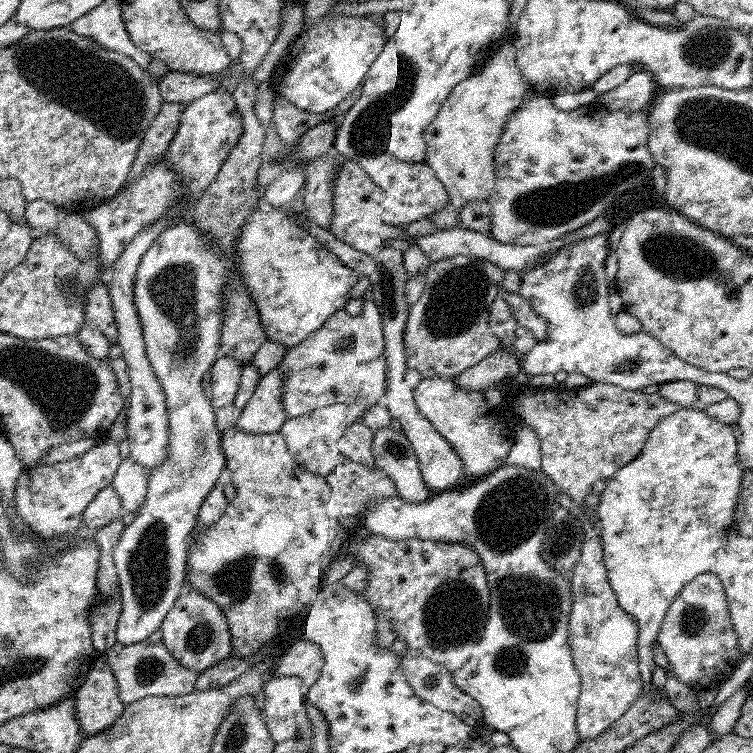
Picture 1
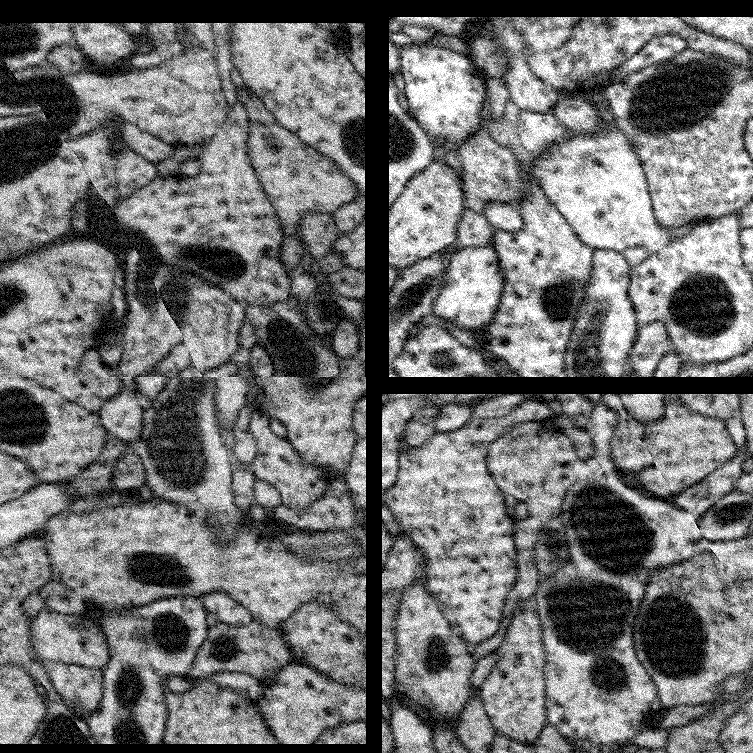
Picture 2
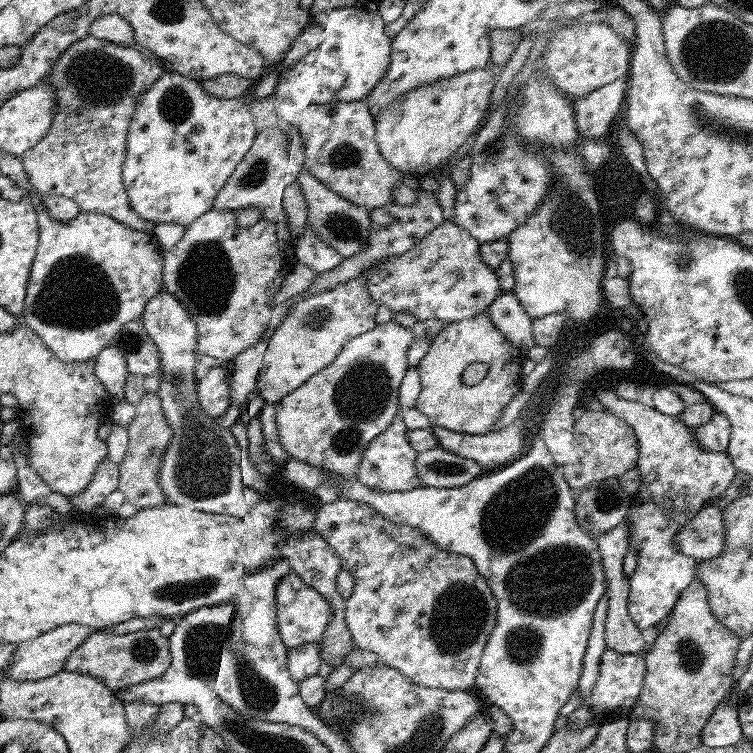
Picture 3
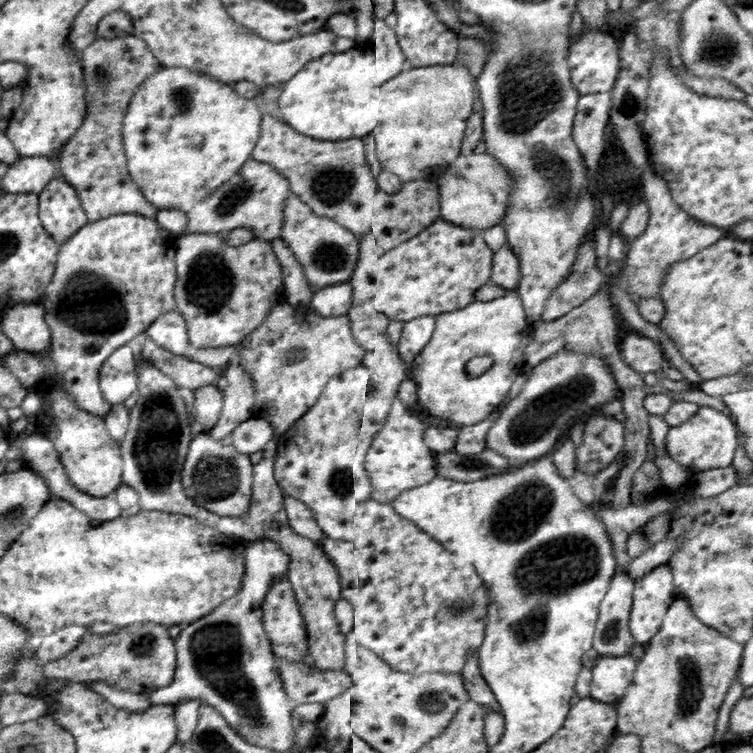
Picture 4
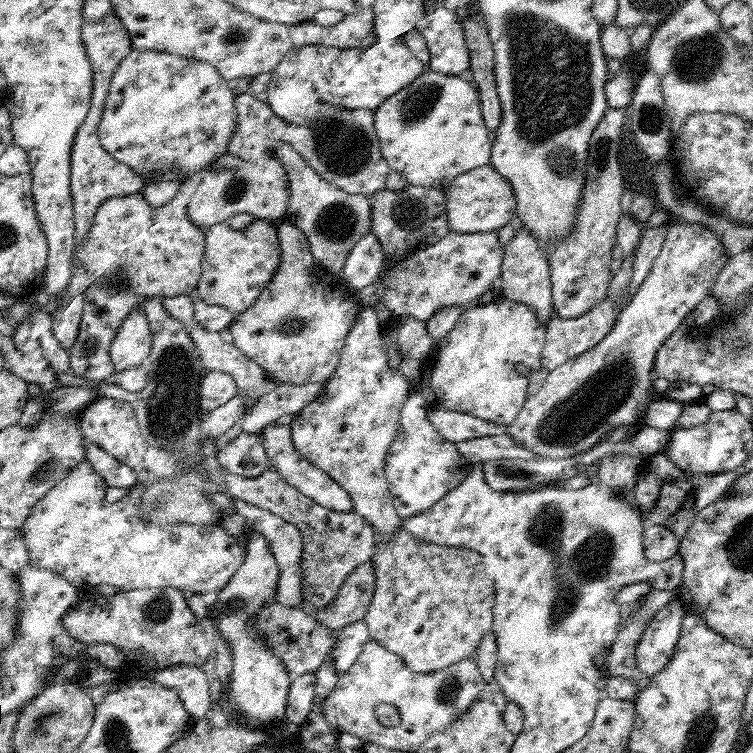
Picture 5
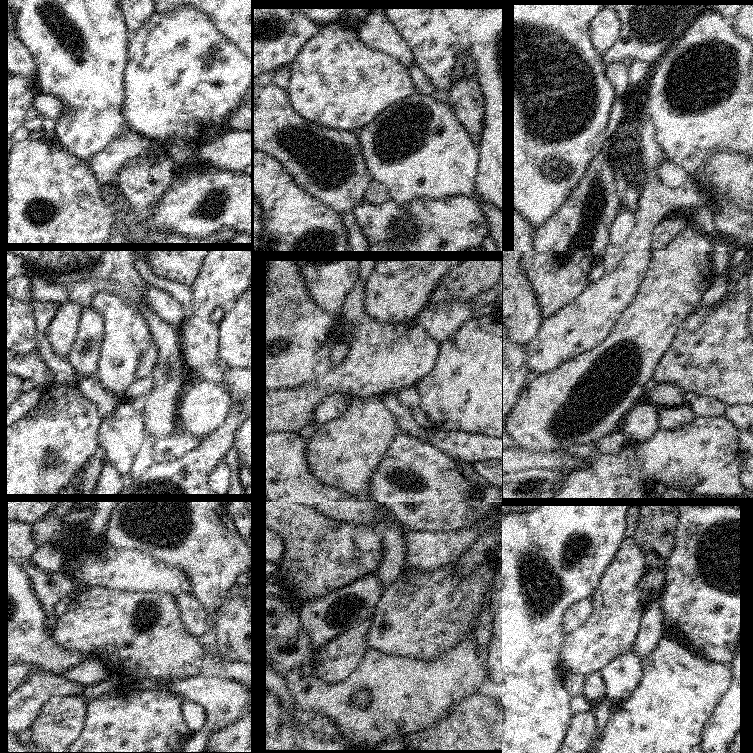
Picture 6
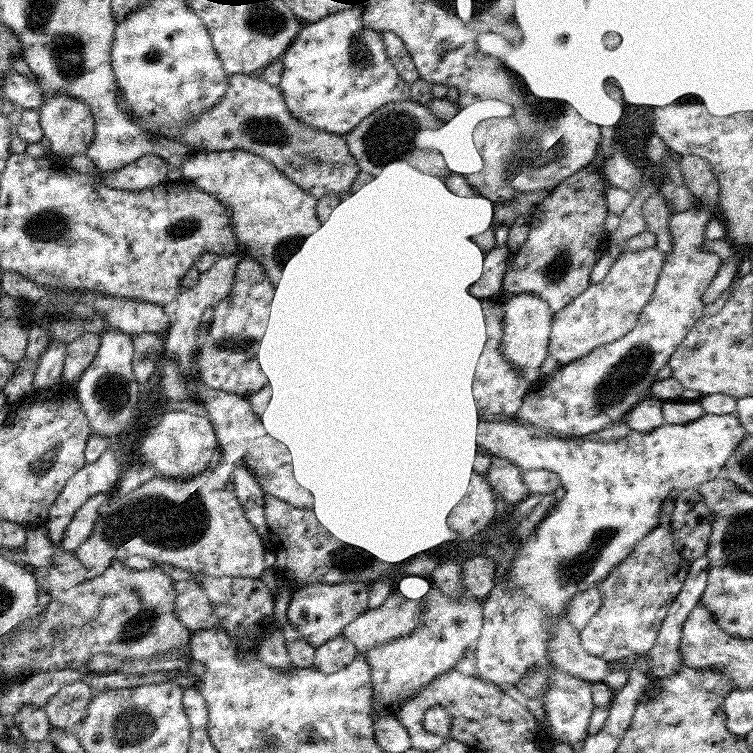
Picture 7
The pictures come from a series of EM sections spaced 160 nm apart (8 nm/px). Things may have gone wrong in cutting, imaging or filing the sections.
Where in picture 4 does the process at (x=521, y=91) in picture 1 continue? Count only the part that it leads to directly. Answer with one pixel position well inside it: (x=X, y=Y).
(x=419, y=120)

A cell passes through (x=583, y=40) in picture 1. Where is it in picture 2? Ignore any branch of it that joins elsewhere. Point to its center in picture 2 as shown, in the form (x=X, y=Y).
(x=181, y=101)

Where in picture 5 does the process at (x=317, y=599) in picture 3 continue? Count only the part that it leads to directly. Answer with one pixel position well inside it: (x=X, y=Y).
(x=286, y=543)

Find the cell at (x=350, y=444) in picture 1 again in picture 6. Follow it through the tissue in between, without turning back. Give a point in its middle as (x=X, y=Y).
(x=419, y=490)

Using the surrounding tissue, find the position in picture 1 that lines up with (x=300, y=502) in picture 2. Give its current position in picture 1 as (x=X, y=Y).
(x=73, y=515)

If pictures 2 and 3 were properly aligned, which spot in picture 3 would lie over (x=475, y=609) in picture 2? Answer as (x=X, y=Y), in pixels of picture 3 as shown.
(x=651, y=591)

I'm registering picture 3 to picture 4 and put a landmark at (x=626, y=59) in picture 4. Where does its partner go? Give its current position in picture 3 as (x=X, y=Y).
(x=629, y=62)

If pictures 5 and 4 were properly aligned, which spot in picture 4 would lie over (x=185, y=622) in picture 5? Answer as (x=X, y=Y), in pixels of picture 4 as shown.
(x=169, y=652)

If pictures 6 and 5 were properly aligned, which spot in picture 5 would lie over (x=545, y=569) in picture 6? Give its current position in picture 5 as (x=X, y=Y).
(x=575, y=555)

